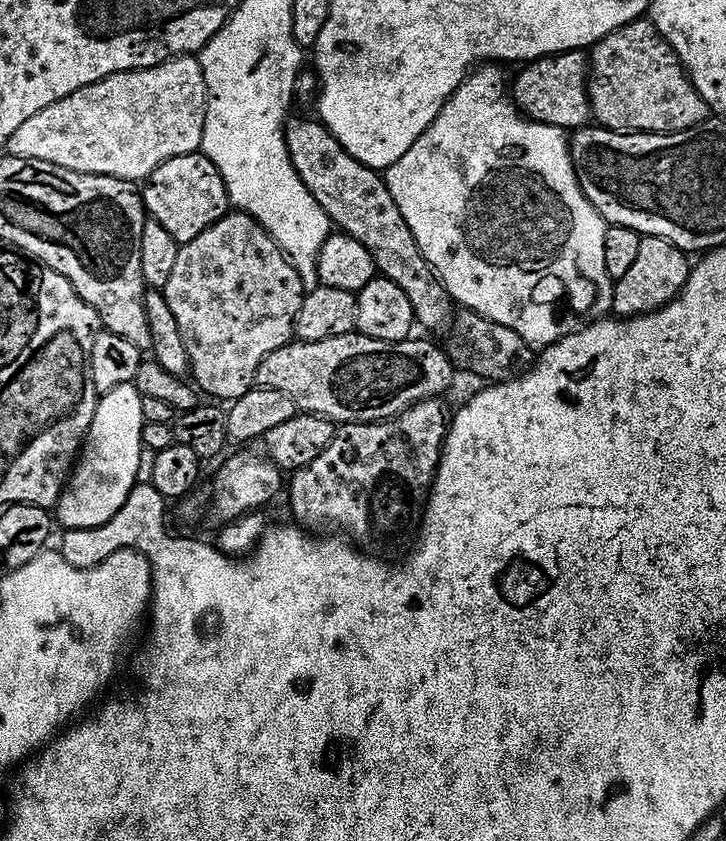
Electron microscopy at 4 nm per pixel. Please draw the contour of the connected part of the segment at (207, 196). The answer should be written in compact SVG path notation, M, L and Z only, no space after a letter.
M203 154L183 156L182 158L174 158L170 162L166 162L156 171L156 175L151 177L148 186L149 188L143 189L142 192L145 213L151 219L153 216L154 219L152 220L157 225L163 227L168 232L168 235L172 237L173 241L180 246L193 244L203 232L210 230L219 220L224 219L230 208L222 178L218 174L214 162L210 162L208 157Z

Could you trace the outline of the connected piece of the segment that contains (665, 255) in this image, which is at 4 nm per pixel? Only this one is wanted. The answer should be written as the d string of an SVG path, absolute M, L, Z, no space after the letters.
M656 236L643 237L634 266L630 266L629 272L621 280L615 281L612 312L620 318L635 318L659 312L665 304L672 303L688 283L690 264L684 260L687 260L685 253L676 245L669 244L667 240L659 240Z

